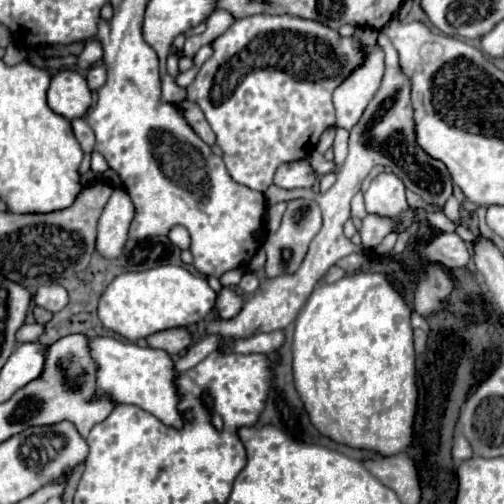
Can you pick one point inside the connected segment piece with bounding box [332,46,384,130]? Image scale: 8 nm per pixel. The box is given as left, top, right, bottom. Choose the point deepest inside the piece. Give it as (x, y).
(350, 98)

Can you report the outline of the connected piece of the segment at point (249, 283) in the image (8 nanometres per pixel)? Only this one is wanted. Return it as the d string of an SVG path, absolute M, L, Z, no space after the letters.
M246 272L246 274L242 276L238 288L240 288L244 294L254 294L254 292L260 288L260 278L258 278L258 274Z

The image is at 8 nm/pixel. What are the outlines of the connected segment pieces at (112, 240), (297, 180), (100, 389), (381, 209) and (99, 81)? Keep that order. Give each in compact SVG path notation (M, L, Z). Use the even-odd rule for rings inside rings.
M116 188L104 206L98 220L96 250L106 258L118 258L128 238L128 228L134 218L134 204L124 188Z
M296 160L296 162L288 162L282 164L276 170L274 176L274 184L280 188L312 188L316 184L316 176L312 174L312 168L306 160Z
M96 336L88 342L90 356L96 364L96 396L108 396L116 404L134 404L150 414L154 414L158 420L162 420L166 426L180 428L182 426L182 414L178 412L178 394L174 378L178 372L174 370L172 358L164 350L154 348L140 348L132 342L122 342L110 336Z
M382 172L370 182L368 190L364 192L364 204L366 212L380 216L398 216L408 208L406 188L396 174Z
M96 64L88 70L86 74L86 80L88 80L88 86L90 90L98 90L104 82L106 82L106 66L104 64Z

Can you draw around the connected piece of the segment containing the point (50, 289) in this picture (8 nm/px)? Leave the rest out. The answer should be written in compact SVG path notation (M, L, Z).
M46 284L34 296L36 304L50 312L60 312L68 304L68 292L60 284Z

